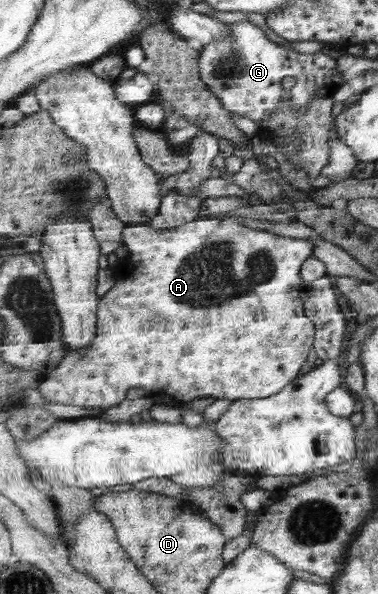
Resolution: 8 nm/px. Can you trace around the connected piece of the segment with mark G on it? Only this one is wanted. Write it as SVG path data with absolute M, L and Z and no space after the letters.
M249 20L230 24L231 36L216 40L203 47L198 63L201 78L210 91L213 91L223 106L236 116L247 117L255 123L267 120L288 98L300 113L305 112L309 103L318 96L333 96L346 83L338 69L336 59L330 58L321 51L311 54L297 53L289 47L280 46L270 41L266 33Z

